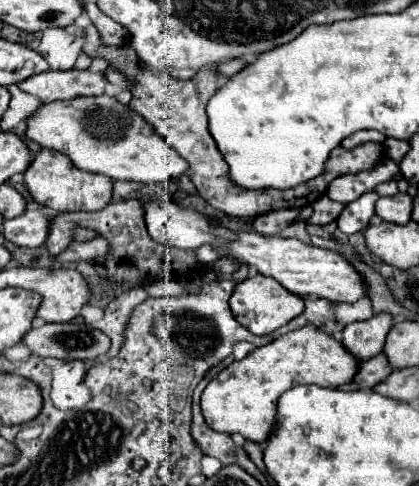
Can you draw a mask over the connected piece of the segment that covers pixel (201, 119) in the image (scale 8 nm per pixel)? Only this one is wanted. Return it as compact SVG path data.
M90 24L84 28L84 52L94 58L104 58L108 64L116 66L120 72L124 72L128 78L132 78L136 84L132 90L132 100L130 108L134 108L138 114L150 122L162 138L174 146L174 150L188 162L188 176L194 182L198 194L216 210L228 214L228 216L238 216L238 218L256 218L260 214L272 212L272 210L282 210L282 208L306 208L314 204L320 196L326 194L328 184L344 174L356 174L358 170L370 170L384 158L384 148L380 144L362 144L354 150L346 150L338 146L334 152L330 152L330 158L326 160L324 172L318 174L318 178L312 178L310 182L304 182L296 188L290 190L244 190L238 184L228 180L228 164L224 162L222 154L218 154L218 148L214 146L214 138L210 138L208 132L208 122L206 122L206 102L210 96L216 92L216 82L218 74L214 74L212 68L202 68L192 80L180 82L180 80L170 80L164 82L156 74L152 74L142 62L138 62L138 56L134 50L128 46L104 46L100 42L100 34L96 28Z

